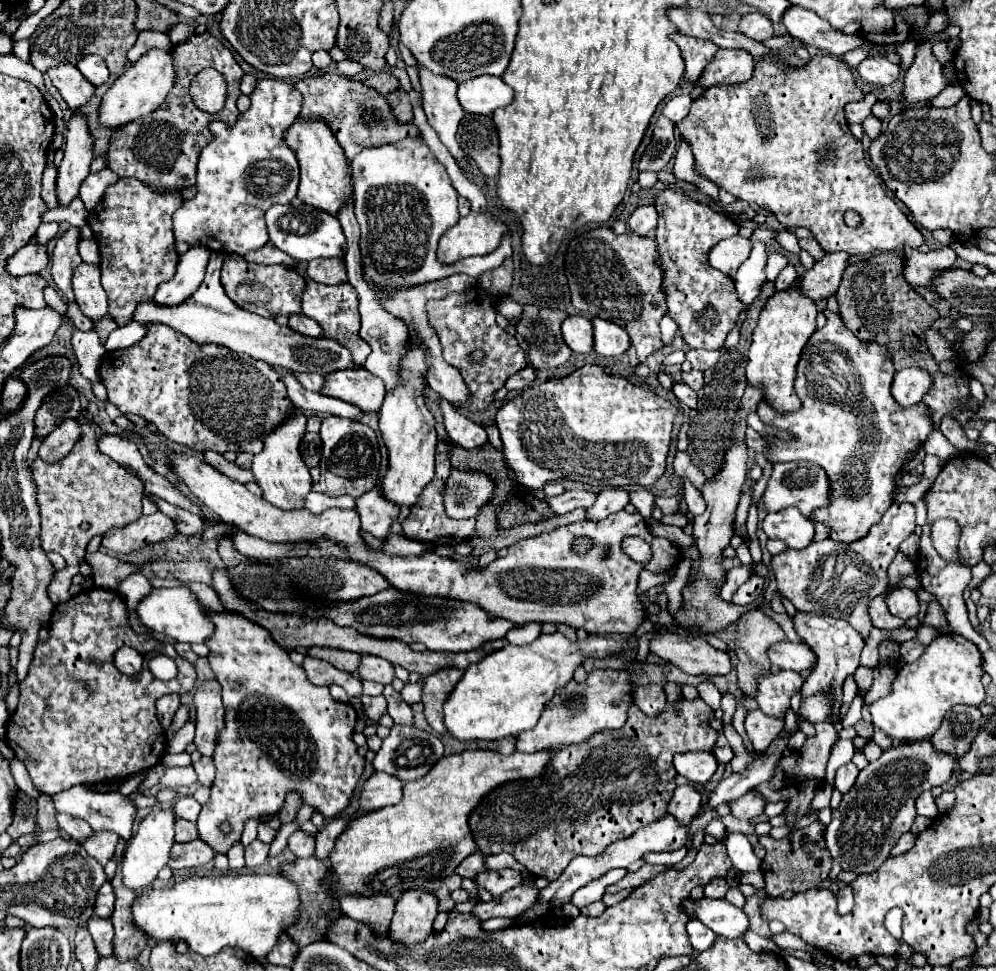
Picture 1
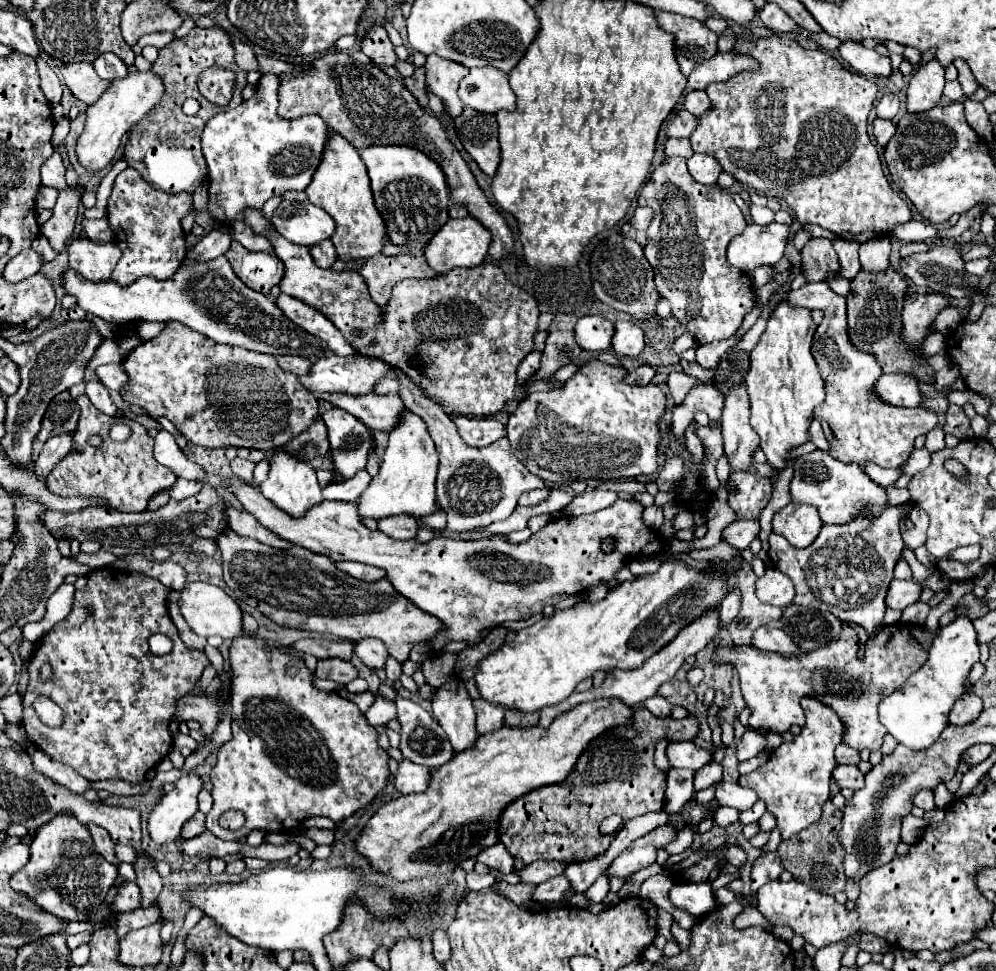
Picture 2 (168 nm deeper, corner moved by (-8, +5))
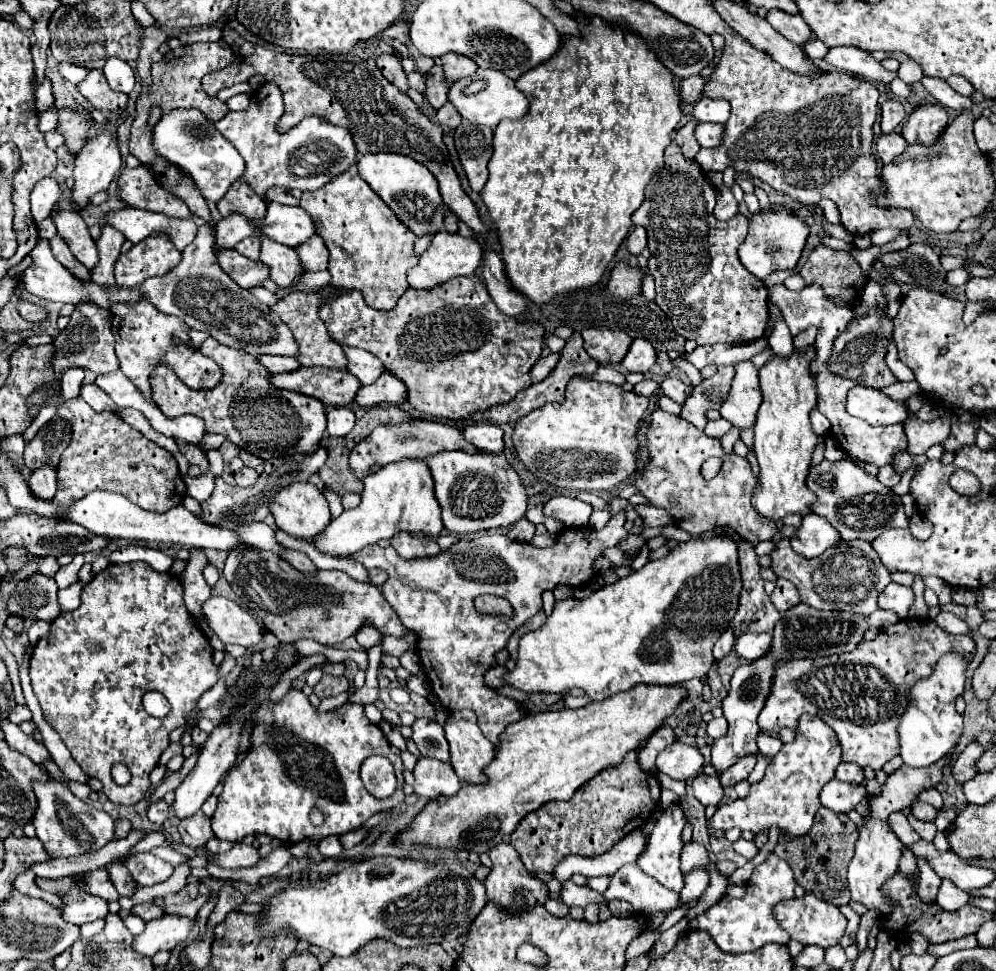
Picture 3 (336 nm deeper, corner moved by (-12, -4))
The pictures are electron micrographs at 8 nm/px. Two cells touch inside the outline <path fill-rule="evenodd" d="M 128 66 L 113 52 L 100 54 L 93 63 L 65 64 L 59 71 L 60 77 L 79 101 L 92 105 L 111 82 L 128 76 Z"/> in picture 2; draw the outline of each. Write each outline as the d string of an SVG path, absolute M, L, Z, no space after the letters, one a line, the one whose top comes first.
M113 52L100 54L96 61L93 62L93 66L96 73L103 80L109 80L110 83L114 80L125 78L129 73L127 64Z
M79 62L65 64L59 71L60 77L79 101L92 105L111 83L96 73L93 63Z

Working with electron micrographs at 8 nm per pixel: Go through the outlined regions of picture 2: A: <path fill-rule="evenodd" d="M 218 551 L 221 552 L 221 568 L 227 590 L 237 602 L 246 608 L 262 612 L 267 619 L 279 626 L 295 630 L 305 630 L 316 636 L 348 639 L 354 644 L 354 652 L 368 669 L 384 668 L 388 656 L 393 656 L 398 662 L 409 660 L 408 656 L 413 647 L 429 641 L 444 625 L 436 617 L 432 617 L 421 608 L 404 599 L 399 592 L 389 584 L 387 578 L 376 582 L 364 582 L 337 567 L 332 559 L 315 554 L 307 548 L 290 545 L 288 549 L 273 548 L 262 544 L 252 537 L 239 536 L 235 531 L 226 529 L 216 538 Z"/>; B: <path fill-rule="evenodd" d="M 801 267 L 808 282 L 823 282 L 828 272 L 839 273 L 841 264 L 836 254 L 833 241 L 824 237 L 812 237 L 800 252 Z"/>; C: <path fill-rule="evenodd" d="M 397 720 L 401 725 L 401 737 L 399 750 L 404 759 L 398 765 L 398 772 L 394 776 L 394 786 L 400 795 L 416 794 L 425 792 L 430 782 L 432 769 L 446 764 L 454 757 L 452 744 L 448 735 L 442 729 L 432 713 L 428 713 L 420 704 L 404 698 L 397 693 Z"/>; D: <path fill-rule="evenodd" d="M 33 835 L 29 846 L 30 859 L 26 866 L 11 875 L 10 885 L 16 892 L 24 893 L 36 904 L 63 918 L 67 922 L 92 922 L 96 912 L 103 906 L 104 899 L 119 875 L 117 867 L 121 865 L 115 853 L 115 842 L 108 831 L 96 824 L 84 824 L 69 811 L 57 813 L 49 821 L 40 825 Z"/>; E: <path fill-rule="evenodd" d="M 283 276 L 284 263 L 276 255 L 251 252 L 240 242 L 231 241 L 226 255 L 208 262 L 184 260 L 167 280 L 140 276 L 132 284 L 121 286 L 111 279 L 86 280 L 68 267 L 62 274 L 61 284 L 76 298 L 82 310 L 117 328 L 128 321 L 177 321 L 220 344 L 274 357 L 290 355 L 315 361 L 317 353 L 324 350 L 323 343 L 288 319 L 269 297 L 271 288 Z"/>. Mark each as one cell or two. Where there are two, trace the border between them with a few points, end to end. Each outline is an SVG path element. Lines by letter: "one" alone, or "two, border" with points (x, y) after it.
A: two, border (353, 643), (362, 637), (373, 636), (383, 644), (389, 655)
B: one
C: two, border (404, 759), (421, 763), (431, 769)
D: two, border (87, 825), (95, 849), (109, 863), (116, 867)
E: two, border (225, 255), (229, 266), (242, 281), (253, 290), (269, 295)

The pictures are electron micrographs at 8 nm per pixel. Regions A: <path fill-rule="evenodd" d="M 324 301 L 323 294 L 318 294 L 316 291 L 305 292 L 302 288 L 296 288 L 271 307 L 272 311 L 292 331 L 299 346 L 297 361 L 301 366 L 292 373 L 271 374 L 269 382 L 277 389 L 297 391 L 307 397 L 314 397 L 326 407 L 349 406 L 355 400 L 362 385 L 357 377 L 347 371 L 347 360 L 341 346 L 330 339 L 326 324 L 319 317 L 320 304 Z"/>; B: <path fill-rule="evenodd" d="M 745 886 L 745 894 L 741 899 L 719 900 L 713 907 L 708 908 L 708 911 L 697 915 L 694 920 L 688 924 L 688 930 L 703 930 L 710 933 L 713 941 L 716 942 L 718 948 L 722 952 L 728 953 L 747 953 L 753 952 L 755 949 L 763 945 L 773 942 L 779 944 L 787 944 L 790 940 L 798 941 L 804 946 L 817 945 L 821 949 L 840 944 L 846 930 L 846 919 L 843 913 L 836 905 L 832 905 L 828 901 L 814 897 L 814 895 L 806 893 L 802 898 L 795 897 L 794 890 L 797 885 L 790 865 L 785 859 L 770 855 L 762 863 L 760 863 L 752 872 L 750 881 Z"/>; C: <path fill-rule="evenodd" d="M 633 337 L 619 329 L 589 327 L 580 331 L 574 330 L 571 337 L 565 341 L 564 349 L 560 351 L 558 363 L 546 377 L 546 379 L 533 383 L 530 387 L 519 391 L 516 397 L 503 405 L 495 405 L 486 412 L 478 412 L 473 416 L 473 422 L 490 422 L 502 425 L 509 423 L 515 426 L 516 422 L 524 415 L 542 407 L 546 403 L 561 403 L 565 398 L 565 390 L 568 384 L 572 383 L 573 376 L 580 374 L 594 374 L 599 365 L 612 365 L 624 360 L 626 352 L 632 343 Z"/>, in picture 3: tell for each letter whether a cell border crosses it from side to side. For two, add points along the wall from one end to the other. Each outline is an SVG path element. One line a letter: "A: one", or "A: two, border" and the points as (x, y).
A: two, border (301, 366), (328, 366), (346, 369)
B: two, border (794, 897), (780, 900), (771, 909), (775, 921), (791, 939)
C: two, border (581, 332), (583, 348), (599, 364)

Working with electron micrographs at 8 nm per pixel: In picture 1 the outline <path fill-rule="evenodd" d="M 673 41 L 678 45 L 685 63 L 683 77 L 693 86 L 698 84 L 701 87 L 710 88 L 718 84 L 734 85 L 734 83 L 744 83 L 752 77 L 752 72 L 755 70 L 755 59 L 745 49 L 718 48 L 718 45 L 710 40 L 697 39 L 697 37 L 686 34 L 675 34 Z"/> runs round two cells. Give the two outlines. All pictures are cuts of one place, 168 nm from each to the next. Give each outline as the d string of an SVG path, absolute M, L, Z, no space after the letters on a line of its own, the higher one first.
M675 34L673 41L678 45L685 63L683 77L695 86L703 76L704 69L714 59L718 45L710 40L697 39L686 34Z
M719 48L711 64L704 69L698 85L710 88L718 84L744 83L752 77L755 59L749 51L738 48Z

